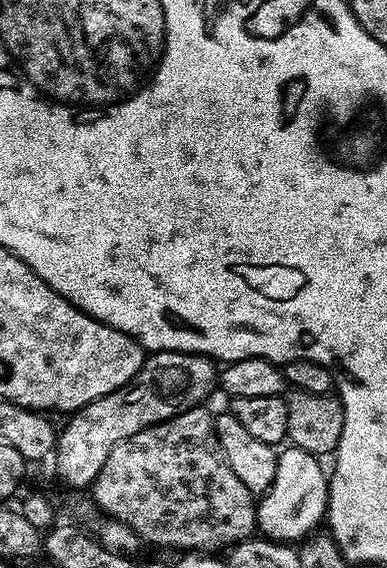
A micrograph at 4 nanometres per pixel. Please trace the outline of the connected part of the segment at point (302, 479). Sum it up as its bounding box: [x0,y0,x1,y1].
[256,446,328,545]

